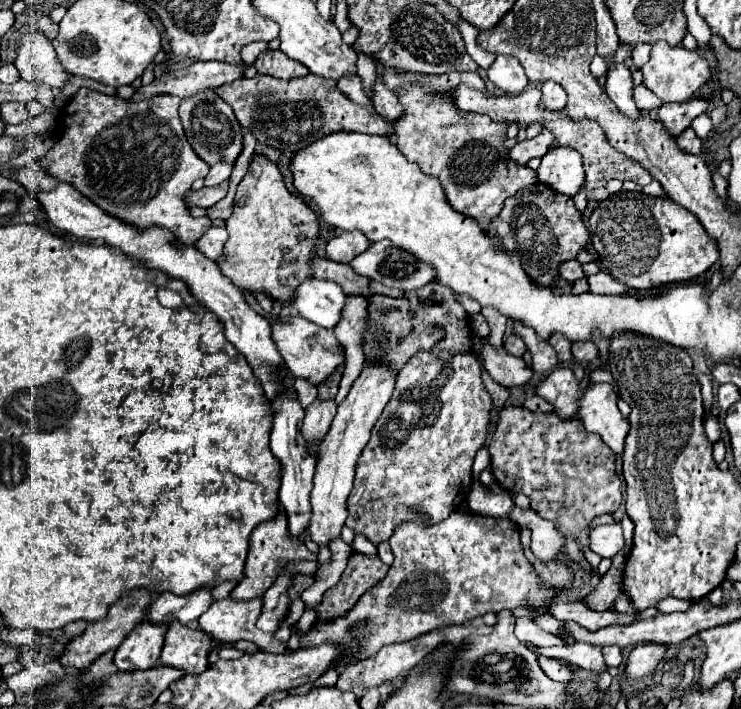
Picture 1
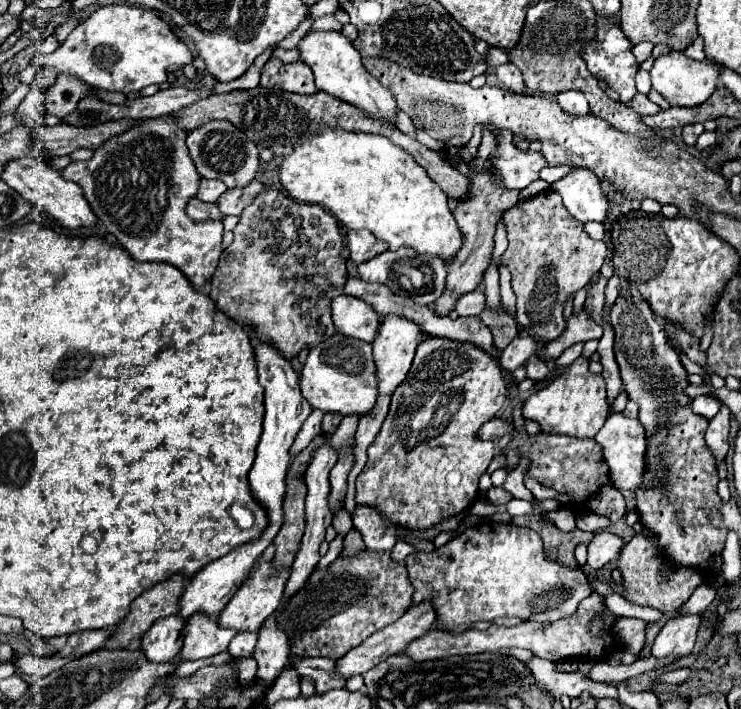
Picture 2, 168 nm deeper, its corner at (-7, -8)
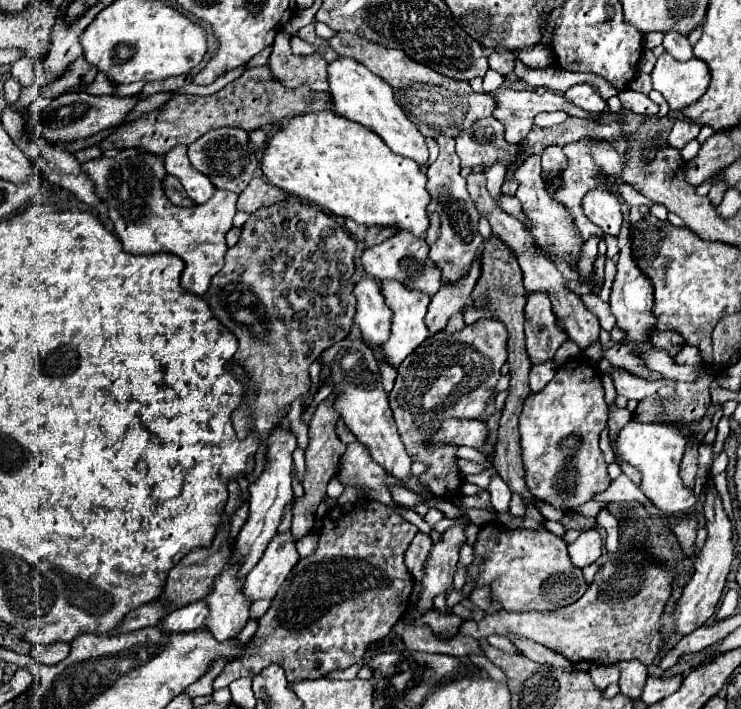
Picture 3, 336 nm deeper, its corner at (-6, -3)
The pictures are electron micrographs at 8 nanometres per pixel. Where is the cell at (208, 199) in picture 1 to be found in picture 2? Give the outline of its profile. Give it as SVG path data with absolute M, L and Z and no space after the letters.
M254 180L248 188L238 188L238 190L226 190L220 198L218 198L218 208L224 216L234 214L240 216L242 210L254 202L254 198L264 190L264 186Z

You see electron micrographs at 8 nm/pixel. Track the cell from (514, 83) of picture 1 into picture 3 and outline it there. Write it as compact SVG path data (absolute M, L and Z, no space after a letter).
M499 51L499 53L493 53L489 57L489 67L495 69L497 73L501 73L501 75L509 75L513 71L513 59L515 59L513 53Z

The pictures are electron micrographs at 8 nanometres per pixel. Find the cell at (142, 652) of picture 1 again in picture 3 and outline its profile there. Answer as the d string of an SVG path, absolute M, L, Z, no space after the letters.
M195 601L191 605L185 605L181 609L175 609L171 613L167 613L159 627L167 633L175 633L175 631L195 631L199 627L203 627L203 619L207 617L207 605L205 601Z

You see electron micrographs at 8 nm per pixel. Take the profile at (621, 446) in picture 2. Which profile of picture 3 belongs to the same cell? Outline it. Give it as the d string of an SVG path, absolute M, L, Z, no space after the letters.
M629 421L619 435L611 441L615 457L619 461L629 463L643 475L643 483L639 483L639 489L665 513L681 513L695 505L695 495L691 489L685 487L685 483L679 477L679 461L685 451L685 435L677 431L675 427L659 425L659 423L639 423Z

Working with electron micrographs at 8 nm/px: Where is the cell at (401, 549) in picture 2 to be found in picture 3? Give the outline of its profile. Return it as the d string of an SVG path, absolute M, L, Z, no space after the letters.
M417 533L415 539L411 541L409 549L405 551L405 563L409 567L409 571L415 575L415 581L419 581L423 577L425 571L425 563L429 559L429 551L431 551L431 537L425 533Z

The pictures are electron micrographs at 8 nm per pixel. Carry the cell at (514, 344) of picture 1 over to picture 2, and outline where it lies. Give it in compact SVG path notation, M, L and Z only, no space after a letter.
M532 356L532 358L528 360L528 364L526 364L526 374L528 374L528 378L534 380L534 382L542 382L550 372L552 372L552 368L548 368L548 366L546 366L542 360L538 360L536 356Z

